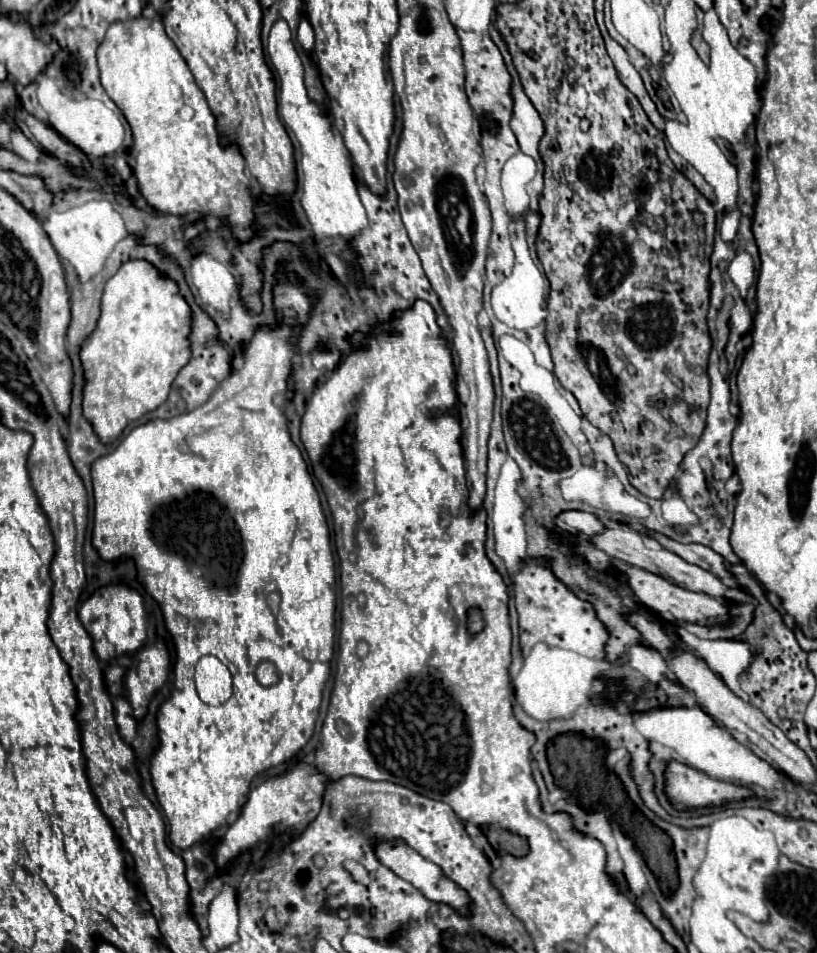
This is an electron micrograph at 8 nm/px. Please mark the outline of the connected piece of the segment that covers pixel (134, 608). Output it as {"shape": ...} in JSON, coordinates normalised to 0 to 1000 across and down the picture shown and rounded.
{"shape":[[[144,612],[144,614],[127,614],[113,622],[97,638],[95,647],[108,650],[103,652],[105,662],[115,673],[115,683],[125,694],[132,694],[149,685],[164,685],[174,679],[181,660],[181,645],[176,639],[176,629],[162,616]]]}

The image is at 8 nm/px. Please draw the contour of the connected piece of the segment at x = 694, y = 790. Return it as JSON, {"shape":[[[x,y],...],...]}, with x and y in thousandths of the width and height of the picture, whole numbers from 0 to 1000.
{"shape":[[[820,801],[815,809],[815,832],[820,834],[823,845],[830,849],[881,845],[918,834],[913,826],[869,817],[864,811],[835,801]]]}

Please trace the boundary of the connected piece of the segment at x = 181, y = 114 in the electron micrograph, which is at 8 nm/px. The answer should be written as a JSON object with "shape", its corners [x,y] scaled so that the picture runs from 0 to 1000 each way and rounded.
{"shape":[[[198,16],[191,18],[164,18],[157,22],[142,22],[132,28],[127,43],[120,49],[120,70],[122,85],[132,102],[149,114],[164,142],[164,156],[169,158],[164,184],[169,188],[169,198],[179,213],[196,224],[213,226],[267,226],[284,236],[286,249],[301,253],[308,249],[306,234],[311,230],[311,211],[304,203],[306,190],[299,184],[301,169],[289,152],[272,152],[264,123],[259,121],[247,93],[240,89],[225,60],[218,56],[215,47],[201,33]]]}

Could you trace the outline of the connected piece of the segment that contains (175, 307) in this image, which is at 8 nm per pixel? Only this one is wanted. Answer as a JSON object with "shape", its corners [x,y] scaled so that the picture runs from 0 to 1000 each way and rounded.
{"shape":[[[169,272],[159,276],[162,284],[157,280],[147,282],[142,293],[127,303],[118,345],[98,362],[105,398],[100,431],[115,448],[115,454],[130,467],[140,465],[157,444],[203,421],[213,396],[233,377],[235,324],[220,310],[218,297],[196,286],[184,274]]]}

